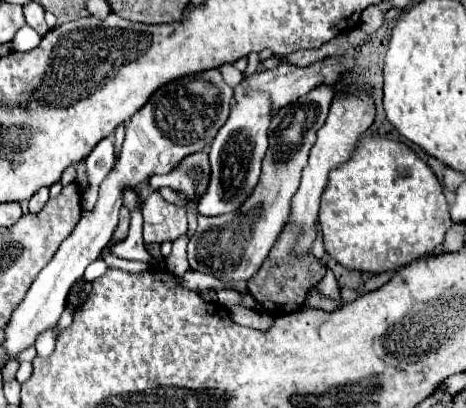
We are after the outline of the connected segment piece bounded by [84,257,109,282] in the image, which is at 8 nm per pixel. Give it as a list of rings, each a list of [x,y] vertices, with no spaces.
[[[100,257],[86,268],[84,278],[87,281],[93,282],[101,277],[108,270],[108,268],[109,266],[106,264],[104,259]]]

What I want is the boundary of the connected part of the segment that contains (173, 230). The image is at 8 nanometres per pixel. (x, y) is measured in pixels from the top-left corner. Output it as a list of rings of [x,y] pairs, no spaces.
[[[152,191],[142,203],[144,215],[144,243],[164,243],[176,241],[188,229],[184,207],[164,201],[156,191]]]

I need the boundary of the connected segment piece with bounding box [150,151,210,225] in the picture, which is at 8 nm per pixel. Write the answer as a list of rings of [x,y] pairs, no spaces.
[[[198,151],[190,157],[184,157],[184,161],[170,173],[166,175],[156,175],[150,179],[150,187],[170,187],[174,189],[188,211],[188,221],[196,225],[196,213],[190,207],[190,203],[198,201],[202,193],[206,193],[206,185],[210,181],[210,161],[206,151]]]

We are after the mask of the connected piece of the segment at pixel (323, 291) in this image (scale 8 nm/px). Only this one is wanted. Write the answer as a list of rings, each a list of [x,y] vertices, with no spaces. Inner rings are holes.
[[[330,269],[326,271],[326,277],[318,283],[318,291],[320,291],[320,295],[326,295],[334,301],[340,301],[340,287],[338,287],[338,283],[334,279],[334,273]]]

